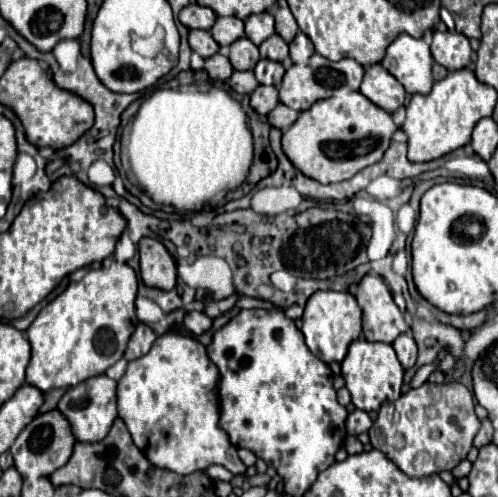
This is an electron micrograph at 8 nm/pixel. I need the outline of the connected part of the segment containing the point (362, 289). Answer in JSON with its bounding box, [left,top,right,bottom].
[355,272,411,344]

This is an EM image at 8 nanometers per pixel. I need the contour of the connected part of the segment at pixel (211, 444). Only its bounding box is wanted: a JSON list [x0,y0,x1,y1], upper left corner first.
[117,330,245,476]

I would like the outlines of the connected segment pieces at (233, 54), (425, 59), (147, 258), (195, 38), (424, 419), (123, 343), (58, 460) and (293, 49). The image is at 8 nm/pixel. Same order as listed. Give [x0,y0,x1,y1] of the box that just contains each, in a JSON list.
[[229,36,259,70],[383,34,433,94],[139,238,177,290],[189,30,219,58],[369,382,481,476],[27,260,137,392],[9,410,75,478],[289,32,313,66]]

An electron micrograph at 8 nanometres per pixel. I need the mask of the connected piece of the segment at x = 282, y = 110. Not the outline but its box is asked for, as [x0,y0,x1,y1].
[267,104,297,130]

